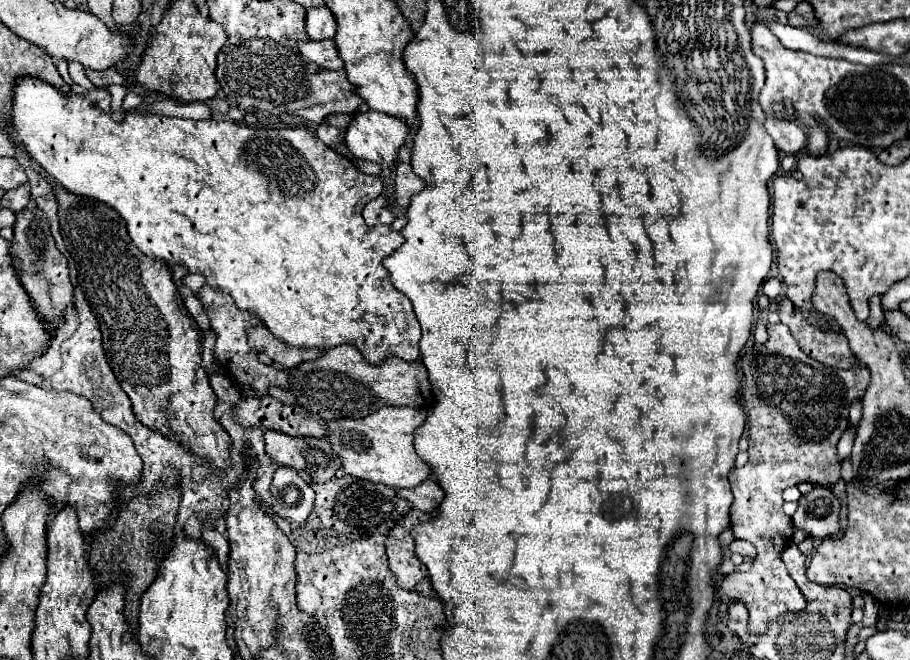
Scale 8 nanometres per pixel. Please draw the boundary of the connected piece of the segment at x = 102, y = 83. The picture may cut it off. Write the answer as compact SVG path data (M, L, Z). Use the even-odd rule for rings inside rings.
M85 70L85 74L87 74L87 78L97 86L97 88L107 88L107 86L111 86L109 84L109 80L111 80L111 72L109 70L103 70L103 72L95 72L95 70Z

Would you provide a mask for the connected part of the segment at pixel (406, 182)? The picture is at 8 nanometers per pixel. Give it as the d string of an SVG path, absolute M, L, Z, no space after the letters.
M397 164L397 176L395 176L395 204L397 206L409 206L411 196L415 196L419 190L425 188L425 182L413 172L411 164Z

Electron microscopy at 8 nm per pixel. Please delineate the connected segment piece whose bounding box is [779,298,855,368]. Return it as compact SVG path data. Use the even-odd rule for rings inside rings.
M789 298L779 302L779 316L781 322L789 326L793 338L801 346L801 350L817 362L823 362L833 368L853 368L855 356L849 350L847 338L837 332L823 330L803 316L799 308Z

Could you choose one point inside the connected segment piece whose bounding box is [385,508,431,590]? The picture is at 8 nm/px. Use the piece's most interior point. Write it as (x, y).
(404, 564)

